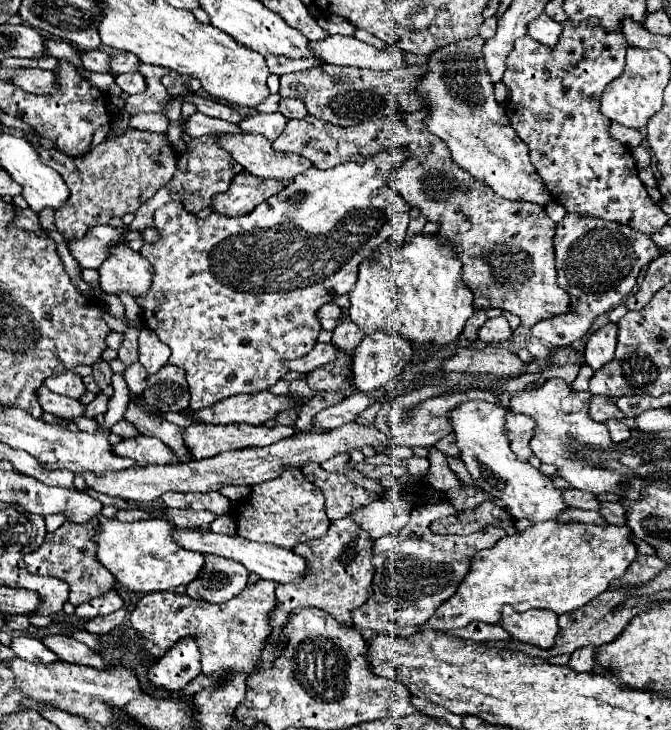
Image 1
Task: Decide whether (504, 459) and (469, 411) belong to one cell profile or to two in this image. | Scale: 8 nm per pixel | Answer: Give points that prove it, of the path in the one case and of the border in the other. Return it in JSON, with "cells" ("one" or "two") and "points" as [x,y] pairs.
{"cells":"one","points":[[483,437]]}

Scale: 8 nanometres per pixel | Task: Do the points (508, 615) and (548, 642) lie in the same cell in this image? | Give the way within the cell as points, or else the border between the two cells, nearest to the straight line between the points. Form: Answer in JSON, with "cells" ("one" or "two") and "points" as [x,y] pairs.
{"cells":"one","points":[[509,627]]}

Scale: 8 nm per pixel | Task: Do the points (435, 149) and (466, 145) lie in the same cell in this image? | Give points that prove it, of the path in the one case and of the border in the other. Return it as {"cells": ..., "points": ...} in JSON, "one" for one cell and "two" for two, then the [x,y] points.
{"cells":"two","points":[[426,124],[430,132],[433,132],[446,142],[451,152],[452,160],[468,173]]}

